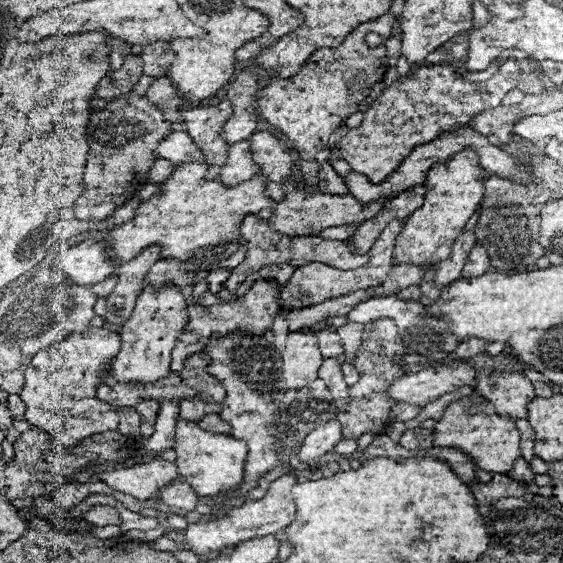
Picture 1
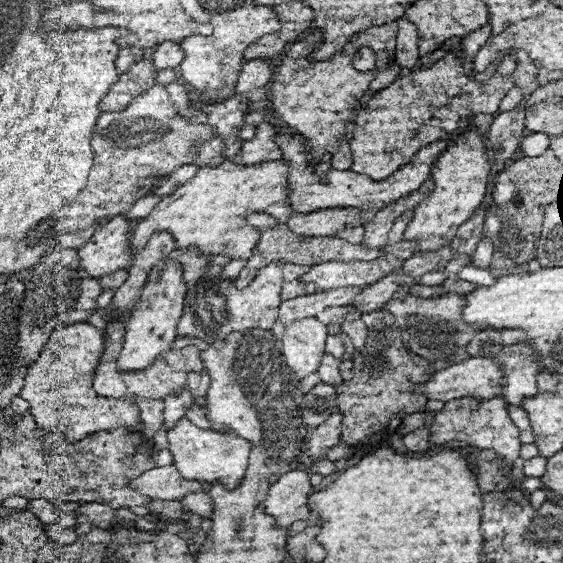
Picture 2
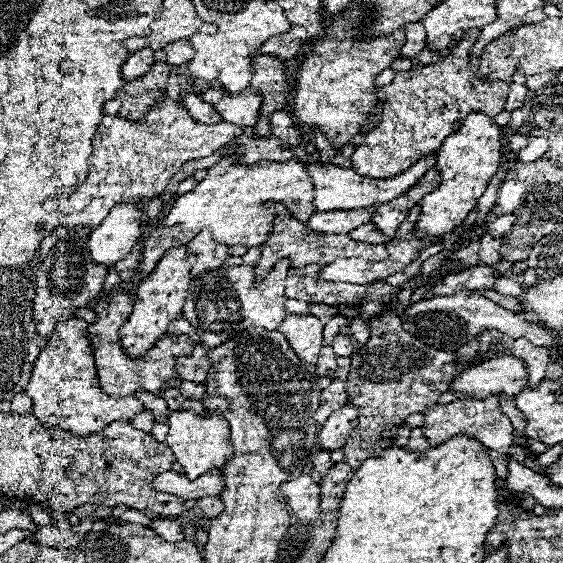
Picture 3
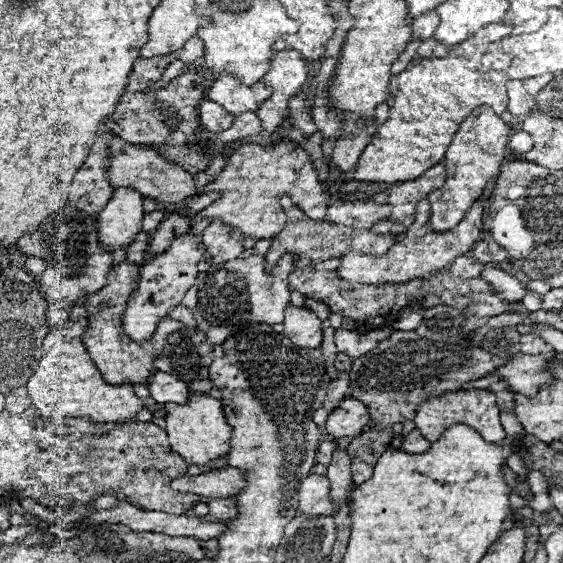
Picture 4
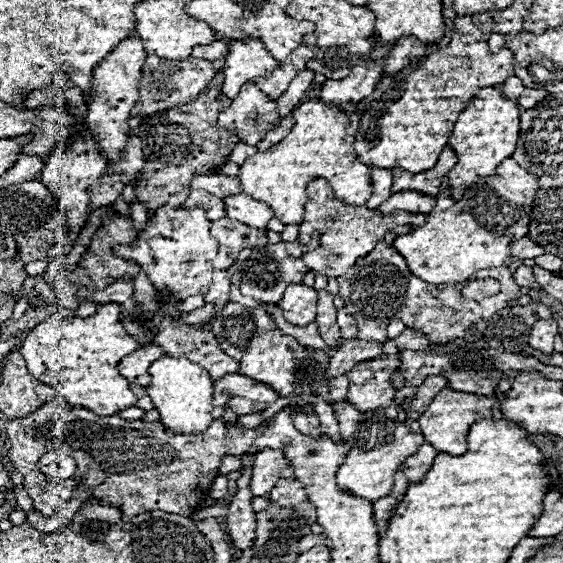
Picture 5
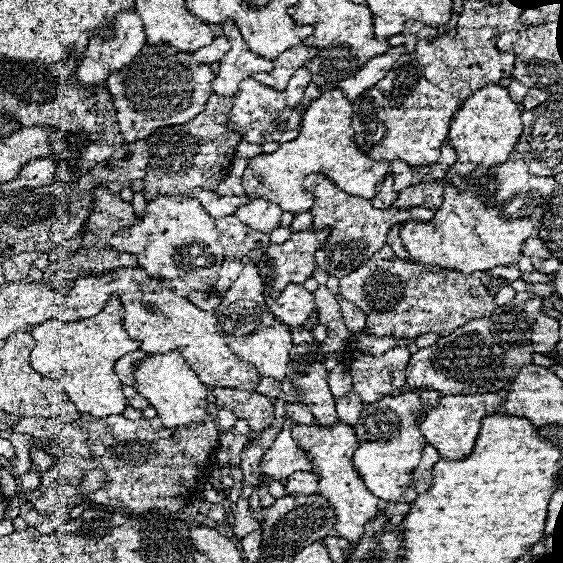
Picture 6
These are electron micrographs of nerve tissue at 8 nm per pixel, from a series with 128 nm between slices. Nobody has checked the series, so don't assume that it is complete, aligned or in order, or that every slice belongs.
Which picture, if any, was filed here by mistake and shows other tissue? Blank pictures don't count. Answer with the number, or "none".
none

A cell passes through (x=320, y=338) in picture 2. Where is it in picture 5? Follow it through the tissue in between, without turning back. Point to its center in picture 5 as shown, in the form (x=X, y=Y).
(x=299, y=305)

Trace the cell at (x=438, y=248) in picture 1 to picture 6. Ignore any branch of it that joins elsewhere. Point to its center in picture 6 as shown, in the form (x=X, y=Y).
(x=488, y=127)

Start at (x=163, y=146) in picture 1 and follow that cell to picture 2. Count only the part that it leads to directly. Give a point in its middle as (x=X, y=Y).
(x=214, y=153)

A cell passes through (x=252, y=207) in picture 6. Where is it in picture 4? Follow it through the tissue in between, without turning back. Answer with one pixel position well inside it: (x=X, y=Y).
(x=157, y=180)

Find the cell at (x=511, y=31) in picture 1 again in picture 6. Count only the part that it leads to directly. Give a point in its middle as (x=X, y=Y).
(x=551, y=57)

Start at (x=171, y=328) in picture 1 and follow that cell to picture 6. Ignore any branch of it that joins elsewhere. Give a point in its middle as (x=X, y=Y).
(x=175, y=241)

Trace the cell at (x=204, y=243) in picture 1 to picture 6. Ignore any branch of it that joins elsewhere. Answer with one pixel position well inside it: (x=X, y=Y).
(x=326, y=144)

